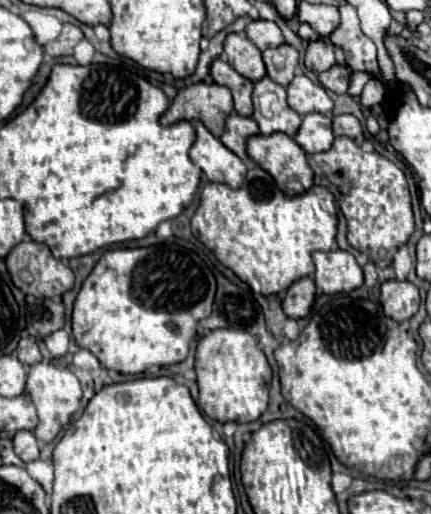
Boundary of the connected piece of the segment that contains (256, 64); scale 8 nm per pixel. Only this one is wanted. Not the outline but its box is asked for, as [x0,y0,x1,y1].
[225,32,265,82]

